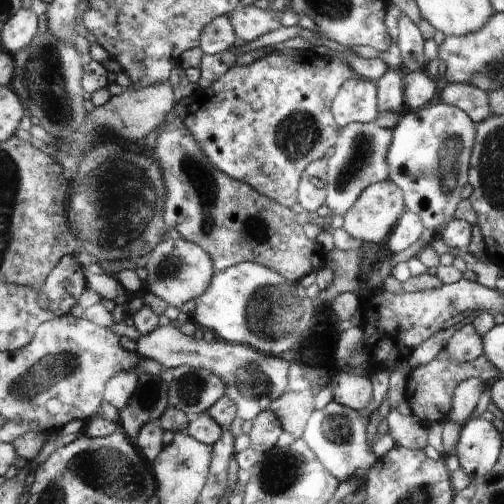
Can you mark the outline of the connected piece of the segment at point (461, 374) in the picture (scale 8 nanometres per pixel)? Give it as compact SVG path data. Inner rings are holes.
M442 349L432 360L432 362L413 368L409 373L409 379L406 381L404 398L410 403L411 412L420 418L425 425L432 425L437 420L445 421L450 410L452 410L452 398L456 386L463 380L470 378L480 378L486 383L491 383L502 377L502 372L498 370L491 362L488 362L484 353L472 362L454 362L448 352Z

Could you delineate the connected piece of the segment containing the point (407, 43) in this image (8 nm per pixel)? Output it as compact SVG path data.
M404 12L398 16L398 40L396 42L400 49L404 71L423 71L427 68L428 58L424 58L423 35Z

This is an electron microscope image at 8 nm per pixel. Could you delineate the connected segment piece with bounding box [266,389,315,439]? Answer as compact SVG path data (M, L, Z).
M311 389L296 392L288 391L278 400L270 402L266 411L273 412L286 432L290 432L296 439L303 436L307 422L315 410L315 394Z

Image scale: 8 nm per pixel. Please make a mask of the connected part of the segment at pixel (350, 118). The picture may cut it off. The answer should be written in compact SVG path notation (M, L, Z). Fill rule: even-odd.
M348 78L334 96L331 104L336 124L346 128L352 123L371 123L376 120L376 84L362 78Z

